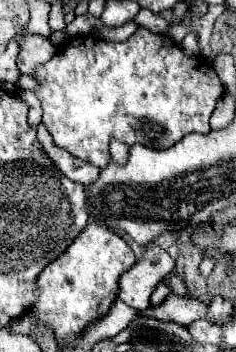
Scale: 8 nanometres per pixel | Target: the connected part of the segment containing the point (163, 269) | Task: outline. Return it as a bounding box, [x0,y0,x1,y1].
[118,246,176,312]

